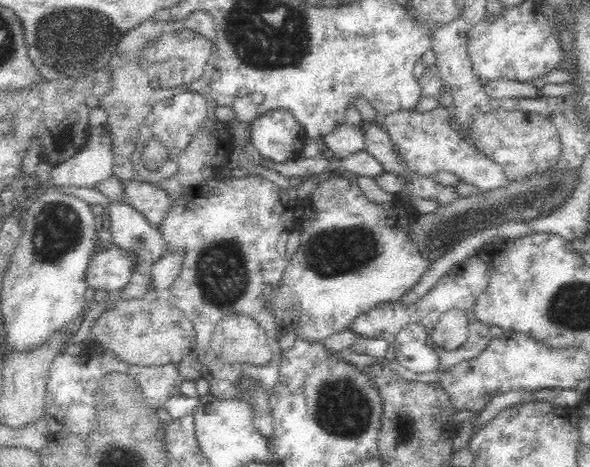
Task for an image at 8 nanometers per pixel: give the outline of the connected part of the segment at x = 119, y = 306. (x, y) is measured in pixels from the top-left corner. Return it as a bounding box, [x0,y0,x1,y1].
[90,296,195,365]

